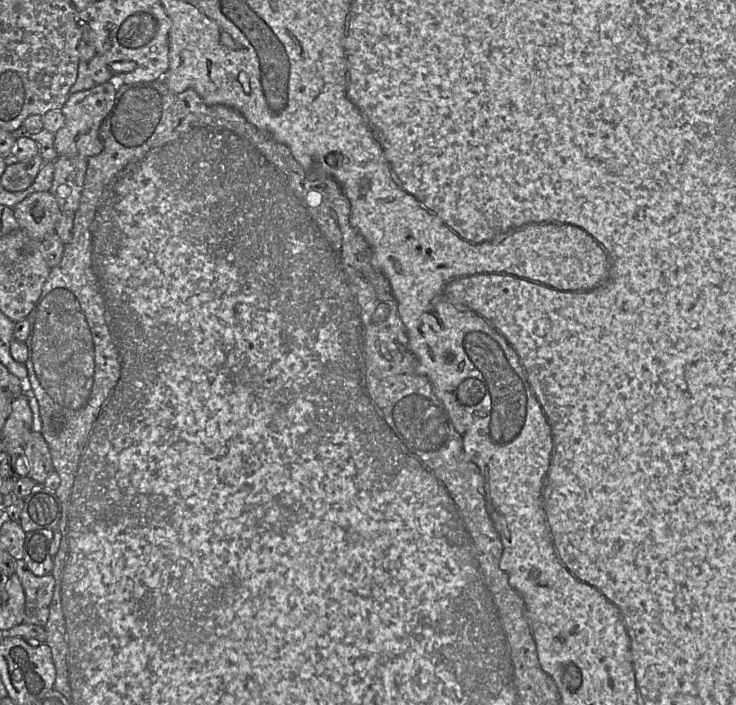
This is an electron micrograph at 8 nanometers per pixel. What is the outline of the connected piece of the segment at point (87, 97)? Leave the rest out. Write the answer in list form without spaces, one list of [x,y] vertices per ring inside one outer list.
[[[107,81],[95,85],[93,88],[69,95],[61,112],[65,117],[65,123],[55,133],[55,149],[58,156],[77,156],[89,158],[102,151],[103,143],[99,135],[100,127],[110,112],[116,96],[114,85]]]

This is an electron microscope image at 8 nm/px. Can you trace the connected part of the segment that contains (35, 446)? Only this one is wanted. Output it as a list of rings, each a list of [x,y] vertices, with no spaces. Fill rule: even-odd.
[[[31,432],[23,449],[29,472],[27,477],[43,485],[54,471],[49,446],[40,432]]]

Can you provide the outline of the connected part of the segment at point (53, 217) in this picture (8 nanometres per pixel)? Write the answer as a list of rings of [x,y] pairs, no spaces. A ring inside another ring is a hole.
[[[49,191],[34,192],[13,207],[19,228],[31,239],[42,241],[56,233],[62,214],[56,199]]]

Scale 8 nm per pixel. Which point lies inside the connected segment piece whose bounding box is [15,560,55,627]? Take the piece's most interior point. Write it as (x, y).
(38, 590)

